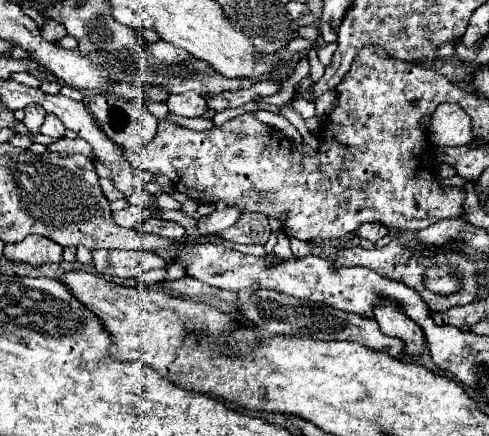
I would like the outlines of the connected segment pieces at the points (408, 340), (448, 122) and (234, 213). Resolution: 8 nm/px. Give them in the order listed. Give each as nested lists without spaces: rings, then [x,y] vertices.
[[[378,301],[374,307],[374,315],[384,335],[404,341],[408,357],[420,357],[424,353],[424,333],[414,321],[404,315],[404,311],[396,303]]]
[[[438,107],[428,127],[430,141],[438,147],[460,147],[472,141],[470,117],[462,107]]]
[[[226,207],[222,211],[214,211],[212,215],[202,217],[198,221],[198,231],[200,231],[200,235],[216,235],[216,233],[232,227],[240,219],[240,215],[242,215],[242,211],[236,207]]]

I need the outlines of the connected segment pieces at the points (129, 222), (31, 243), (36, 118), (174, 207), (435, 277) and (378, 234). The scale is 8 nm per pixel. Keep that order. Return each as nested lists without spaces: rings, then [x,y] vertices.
[[[128,205],[128,207],[122,209],[122,211],[114,211],[114,213],[112,213],[112,219],[116,221],[116,225],[120,225],[120,227],[124,227],[124,229],[134,229],[140,221],[148,219],[150,215],[152,215],[150,209],[140,209],[140,207]]]
[[[28,235],[18,243],[6,243],[3,254],[10,261],[24,261],[34,267],[42,263],[62,261],[62,247],[50,241],[48,237],[40,237],[40,235]]]
[[[26,107],[24,113],[26,113],[24,125],[28,127],[28,131],[30,133],[38,133],[40,131],[40,125],[44,123],[44,117],[46,117],[44,109],[40,109],[40,107]]]
[[[156,195],[156,201],[158,201],[158,207],[160,209],[170,209],[170,211],[180,211],[182,205],[172,197],[172,195]]]
[[[432,267],[424,273],[424,285],[438,295],[458,293],[462,287],[462,279],[454,269],[448,267]]]
[[[360,225],[360,229],[356,231],[362,239],[368,239],[372,243],[376,243],[378,239],[382,239],[384,235],[388,235],[390,231],[384,229],[384,225]]]

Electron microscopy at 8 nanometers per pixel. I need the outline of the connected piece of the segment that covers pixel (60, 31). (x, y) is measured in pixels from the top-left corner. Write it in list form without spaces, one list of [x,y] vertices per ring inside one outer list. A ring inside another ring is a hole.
[[[24,9],[24,13],[28,13],[28,15],[36,21],[36,25],[40,25],[40,31],[44,33],[44,39],[46,39],[46,41],[58,41],[58,39],[66,37],[64,25],[58,23],[58,21],[46,19],[44,15],[40,15],[38,9]]]

